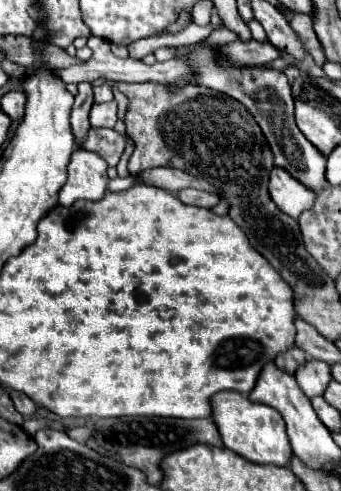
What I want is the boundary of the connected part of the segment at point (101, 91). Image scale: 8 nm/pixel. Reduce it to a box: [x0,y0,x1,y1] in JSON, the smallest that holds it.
[93,82,113,102]

